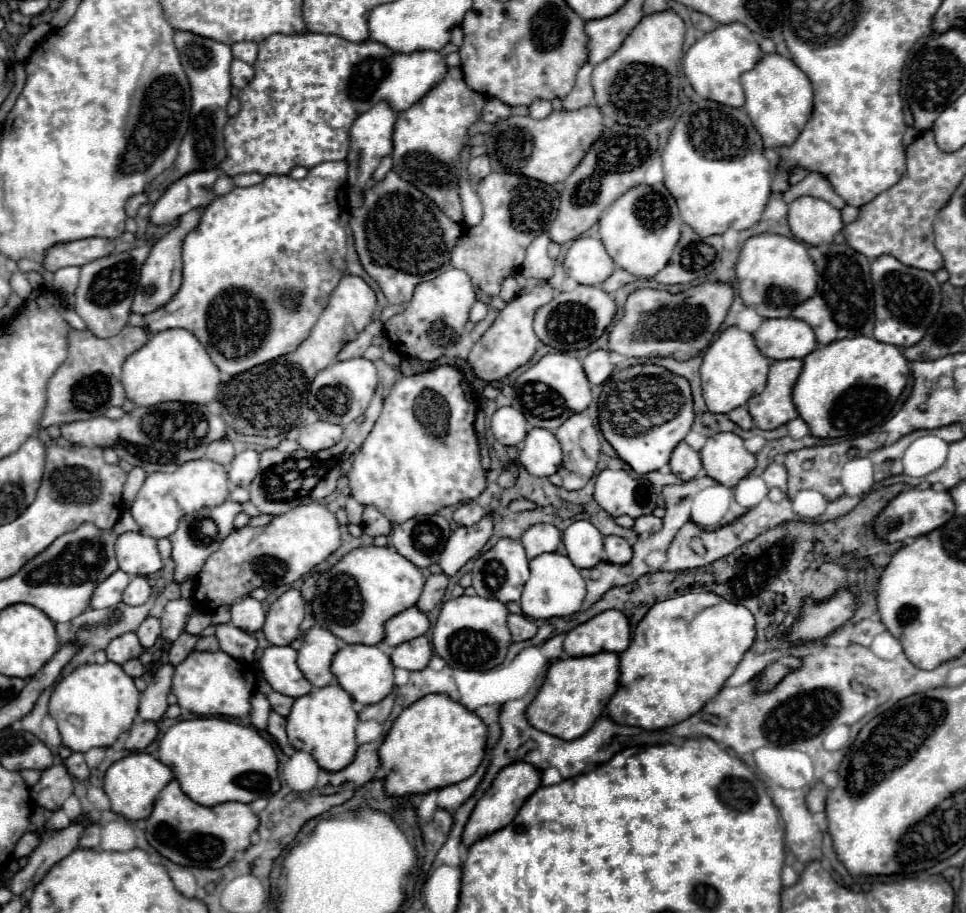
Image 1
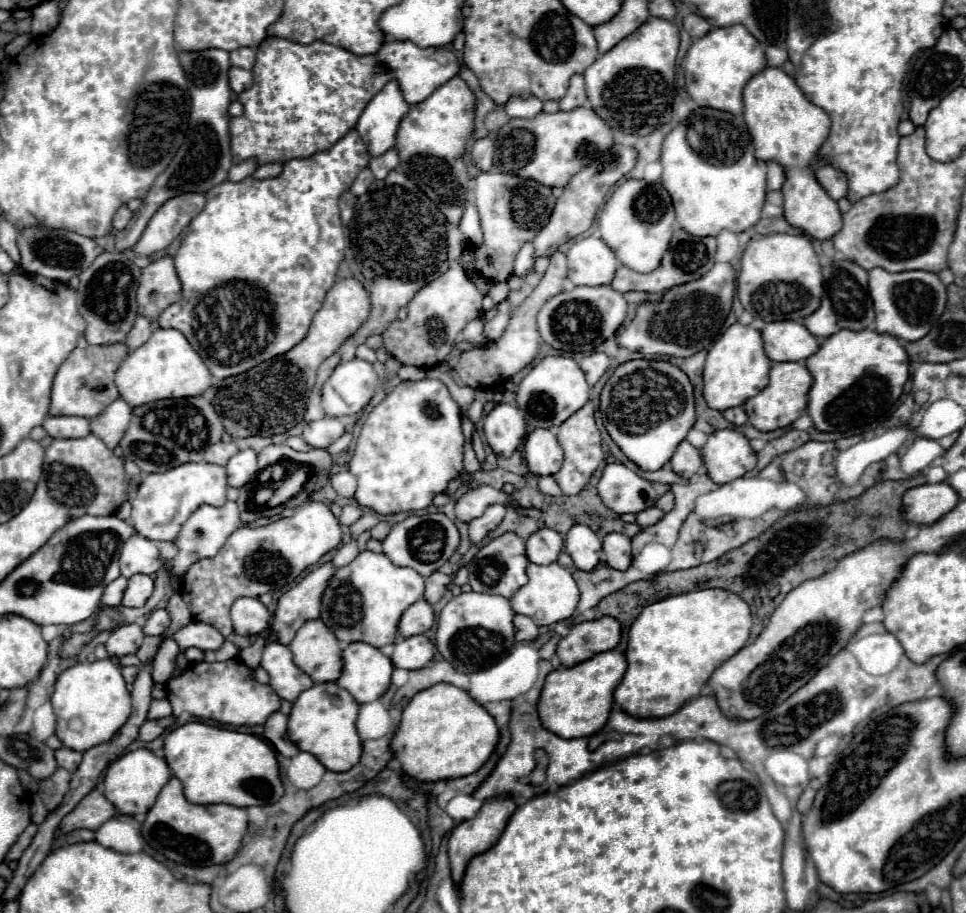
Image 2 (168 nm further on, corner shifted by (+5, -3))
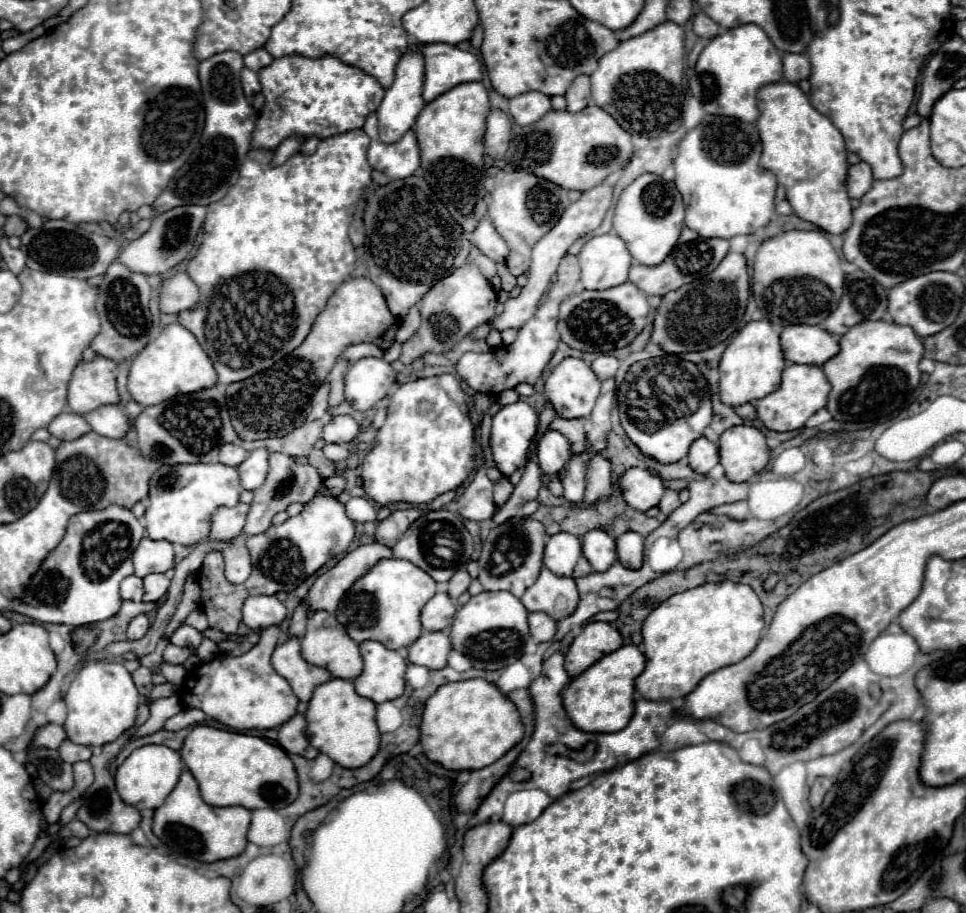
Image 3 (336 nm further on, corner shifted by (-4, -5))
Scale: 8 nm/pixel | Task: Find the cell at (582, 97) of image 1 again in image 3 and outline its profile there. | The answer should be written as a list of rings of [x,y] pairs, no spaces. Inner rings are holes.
[[[579,75],[567,89],[565,99],[567,99],[567,111],[571,111],[571,113],[577,113],[577,111],[589,107],[593,103],[591,89],[589,89],[589,75]]]

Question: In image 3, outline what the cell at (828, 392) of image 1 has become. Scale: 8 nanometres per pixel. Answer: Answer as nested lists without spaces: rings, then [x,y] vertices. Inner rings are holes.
[[[863,321],[841,337],[839,347],[839,353],[821,365],[831,383],[825,407],[831,417],[845,423],[879,423],[895,419],[921,379],[919,361],[923,357],[923,345],[913,329],[885,321]]]

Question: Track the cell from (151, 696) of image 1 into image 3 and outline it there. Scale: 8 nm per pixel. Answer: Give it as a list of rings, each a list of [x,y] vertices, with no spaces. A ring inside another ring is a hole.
[[[167,645],[163,651],[163,661],[169,665],[183,665],[185,659],[191,655],[191,649],[187,647],[177,647],[177,645]]]

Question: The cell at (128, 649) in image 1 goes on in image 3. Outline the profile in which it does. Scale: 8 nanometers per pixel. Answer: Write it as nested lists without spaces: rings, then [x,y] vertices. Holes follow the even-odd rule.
[[[137,615],[137,617],[129,623],[129,629],[127,629],[127,639],[129,639],[129,641],[143,639],[147,631],[149,631],[149,621],[147,621],[147,615]]]

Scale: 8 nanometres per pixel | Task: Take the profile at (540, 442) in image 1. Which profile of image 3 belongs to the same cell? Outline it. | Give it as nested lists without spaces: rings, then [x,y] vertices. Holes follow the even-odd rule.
[[[547,431],[537,447],[537,463],[545,475],[557,475],[571,457],[571,447],[559,431]]]

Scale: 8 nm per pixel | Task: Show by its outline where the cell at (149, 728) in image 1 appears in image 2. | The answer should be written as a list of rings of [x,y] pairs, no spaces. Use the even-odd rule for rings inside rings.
[[[164,717],[164,719],[156,719],[156,721],[146,721],[140,727],[140,741],[154,741],[158,735],[162,735],[170,725],[174,725],[174,717]]]

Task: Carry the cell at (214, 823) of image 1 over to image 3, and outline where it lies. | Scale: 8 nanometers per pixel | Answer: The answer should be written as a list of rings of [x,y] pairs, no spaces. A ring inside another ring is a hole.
[[[183,771],[179,783],[169,793],[165,803],[155,811],[153,833],[173,851],[195,861],[215,863],[221,859],[239,857],[247,847],[247,829],[251,811],[245,807],[211,807],[201,795],[197,781],[189,771]]]

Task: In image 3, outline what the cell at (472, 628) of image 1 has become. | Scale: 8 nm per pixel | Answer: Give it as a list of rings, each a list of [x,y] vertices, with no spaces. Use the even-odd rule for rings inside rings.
[[[483,591],[473,595],[463,607],[457,609],[453,625],[451,625],[451,645],[461,655],[469,657],[471,665],[481,671],[497,671],[513,661],[517,661],[523,653],[523,647],[529,639],[527,629],[527,609],[521,599],[513,597],[509,591]]]

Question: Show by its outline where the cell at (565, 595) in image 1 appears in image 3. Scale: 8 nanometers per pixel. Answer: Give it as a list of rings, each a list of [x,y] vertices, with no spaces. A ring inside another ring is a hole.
[[[547,567],[541,569],[539,579],[521,597],[529,613],[547,613],[553,621],[569,617],[579,605],[579,589],[573,577],[557,575]]]

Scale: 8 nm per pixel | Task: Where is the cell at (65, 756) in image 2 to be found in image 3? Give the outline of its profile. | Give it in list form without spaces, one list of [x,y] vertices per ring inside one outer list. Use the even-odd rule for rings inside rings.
[[[65,739],[59,747],[59,753],[65,761],[77,763],[77,761],[89,761],[91,759],[91,747],[85,745],[73,745],[69,739]]]

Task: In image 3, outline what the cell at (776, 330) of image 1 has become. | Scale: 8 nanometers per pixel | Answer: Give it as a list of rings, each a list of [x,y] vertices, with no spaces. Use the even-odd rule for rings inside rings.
[[[787,325],[781,331],[785,361],[823,365],[839,353],[839,341],[819,325]]]

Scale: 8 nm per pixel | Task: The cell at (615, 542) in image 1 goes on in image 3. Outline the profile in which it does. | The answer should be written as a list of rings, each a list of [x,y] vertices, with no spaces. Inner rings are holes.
[[[633,531],[617,537],[617,559],[627,569],[639,569],[643,565],[643,537]]]

